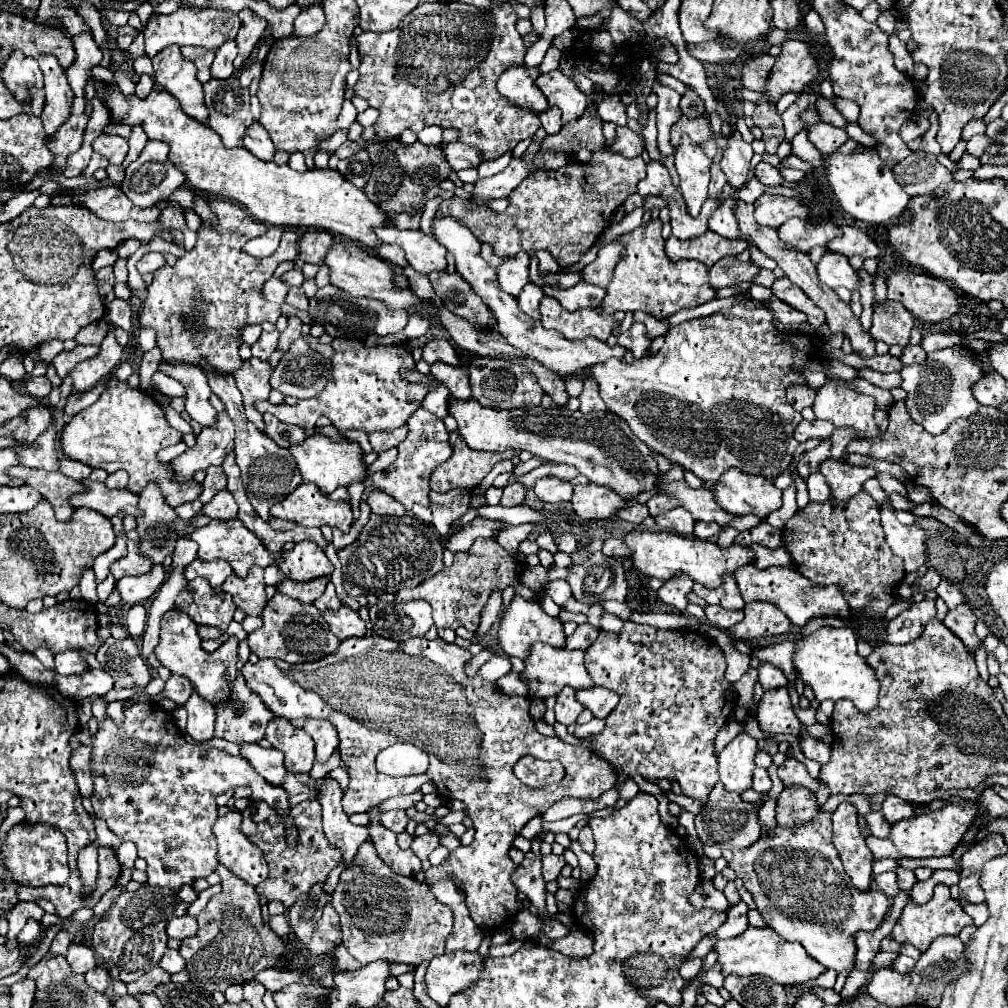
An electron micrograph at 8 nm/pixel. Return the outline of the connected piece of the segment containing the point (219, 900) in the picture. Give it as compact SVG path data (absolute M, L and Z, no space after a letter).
M218 864L215 872L222 878L222 892L212 896L206 908L196 916L198 932L182 940L178 952L186 960L186 972L194 986L224 992L230 984L244 984L252 980L256 972L272 968L284 954L284 942L262 920L256 890L222 864Z

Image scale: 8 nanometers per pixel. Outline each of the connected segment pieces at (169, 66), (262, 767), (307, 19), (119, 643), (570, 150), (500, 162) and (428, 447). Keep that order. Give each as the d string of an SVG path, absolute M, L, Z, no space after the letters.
M174 44L164 48L162 52L158 52L154 58L152 58L152 64L154 64L154 72L156 72L156 80L164 86L166 92L170 92L180 104L182 104L182 110L192 116L194 120L198 122L204 122L208 120L208 108L204 104L204 92L202 92L202 84L198 82L196 78L196 66L192 62L188 62L182 54L180 54L180 46Z
M238 744L240 746L240 756L244 760L248 760L252 764L252 768L256 768L256 772L268 780L268 784L278 786L282 784L284 776L286 776L286 768L284 768L284 756L282 752L278 752L276 748L260 748L258 744Z
M312 4L310 8L302 10L294 22L294 34L296 36L312 36L320 32L324 26L324 12L320 4Z
M108 638L96 654L98 660L106 660L104 670L112 674L116 690L130 686L146 686L150 682L148 664L142 660L134 638Z
M590 100L592 112L584 112L582 120L562 126L562 130L554 136L546 136L542 140L540 150L562 150L566 154L574 154L582 148L596 152L604 150L604 136L602 136L602 120L596 116L596 102Z
M508 152L494 161L485 161L478 167L479 178L487 178L502 172L510 163L512 153Z
M418 408L412 418L408 420L408 434L406 439L398 446L398 456L394 464L390 464L386 470L374 472L372 482L378 490L390 494L396 498L404 508L412 508L412 504L430 506L430 476L432 470L448 460L452 454L452 448L448 444L448 430L440 418L436 418L432 412Z

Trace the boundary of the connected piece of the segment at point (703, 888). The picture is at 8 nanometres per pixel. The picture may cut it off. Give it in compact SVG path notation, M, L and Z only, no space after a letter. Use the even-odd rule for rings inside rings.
M702 880L696 890L692 892L690 904L694 908L712 908L712 910L728 910L728 900L726 896L714 888L714 884L710 880Z

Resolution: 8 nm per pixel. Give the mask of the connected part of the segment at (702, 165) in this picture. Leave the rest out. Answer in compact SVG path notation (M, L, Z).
M688 136L682 138L682 144L676 150L674 158L676 158L676 172L680 176L680 190L684 194L688 214L696 216L708 198L712 160L706 156L700 144L688 140Z

